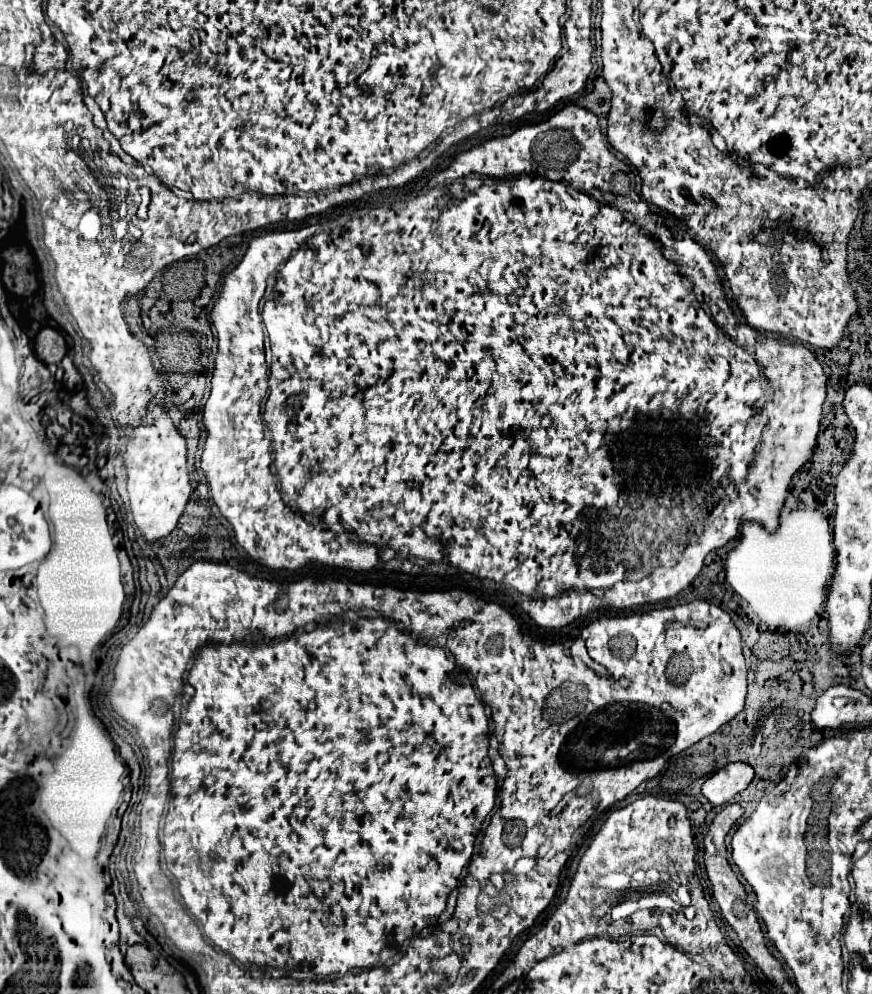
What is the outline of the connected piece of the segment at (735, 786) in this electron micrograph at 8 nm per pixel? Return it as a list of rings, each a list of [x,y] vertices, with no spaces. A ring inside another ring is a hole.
[[[734,762],[718,770],[714,776],[710,776],[704,782],[702,792],[712,806],[724,806],[724,804],[730,804],[736,794],[746,790],[752,778],[754,778],[752,766],[744,762]]]

